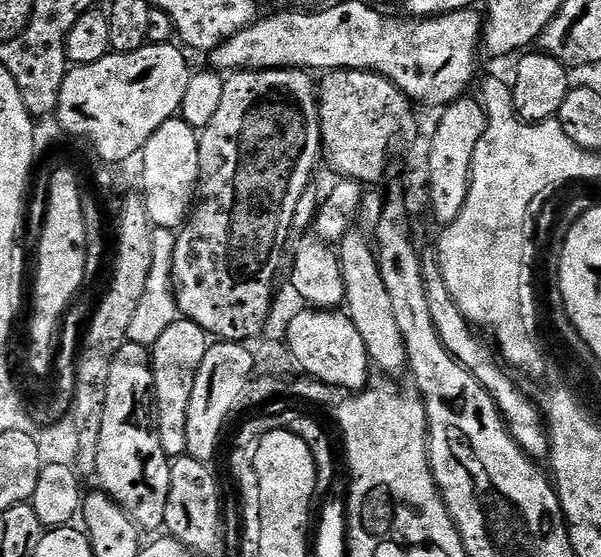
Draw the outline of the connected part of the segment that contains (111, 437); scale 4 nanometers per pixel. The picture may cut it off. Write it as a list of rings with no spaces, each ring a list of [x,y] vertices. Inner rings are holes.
[[[125,343],[111,362],[111,382],[107,386],[107,407],[103,409],[103,430],[99,434],[96,483],[126,512],[138,529],[160,529],[167,514],[167,494],[171,490],[171,460],[159,442],[153,403],[153,366],[146,345]]]

